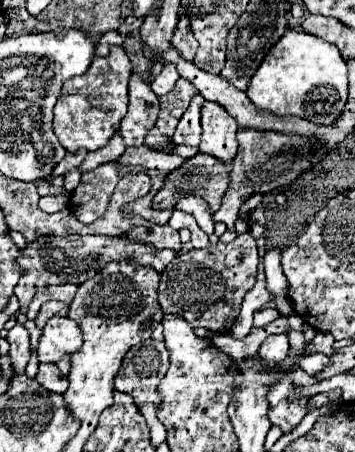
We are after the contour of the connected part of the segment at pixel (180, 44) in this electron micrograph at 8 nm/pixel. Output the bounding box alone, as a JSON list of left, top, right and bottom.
[172,16,198,60]

